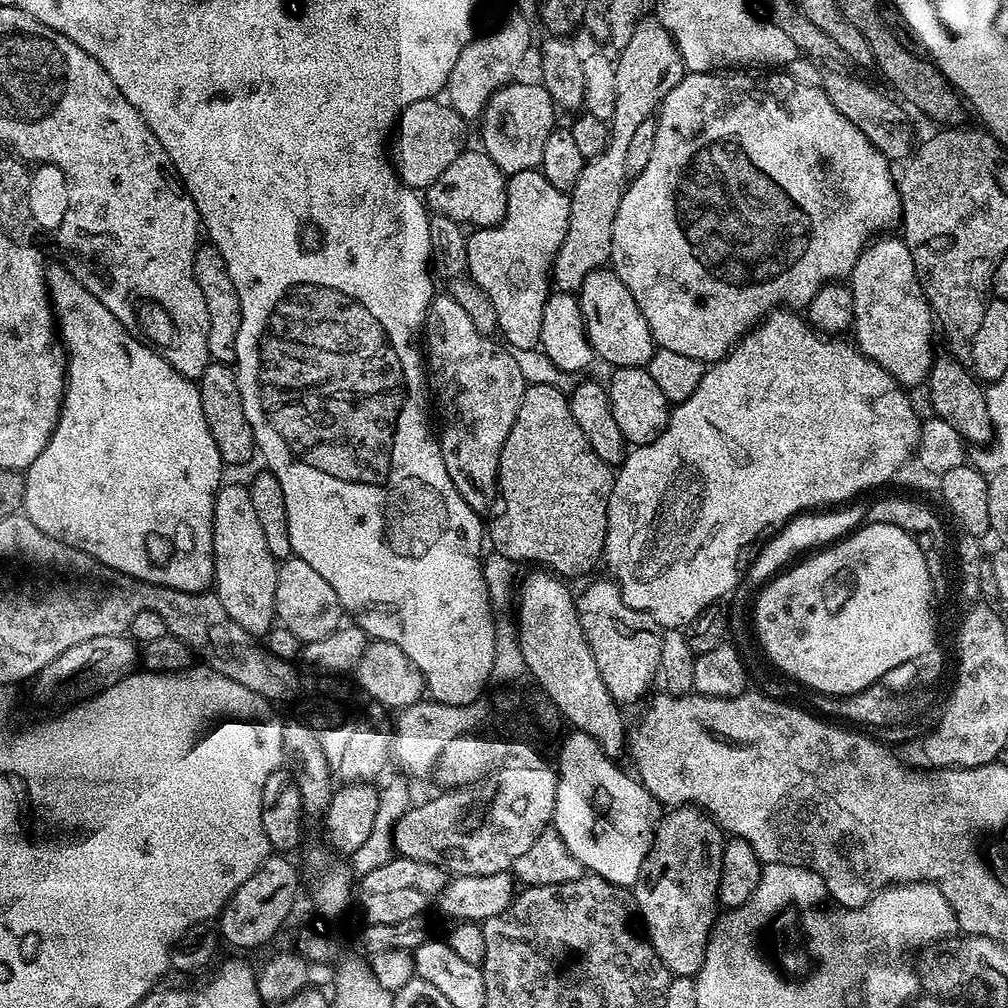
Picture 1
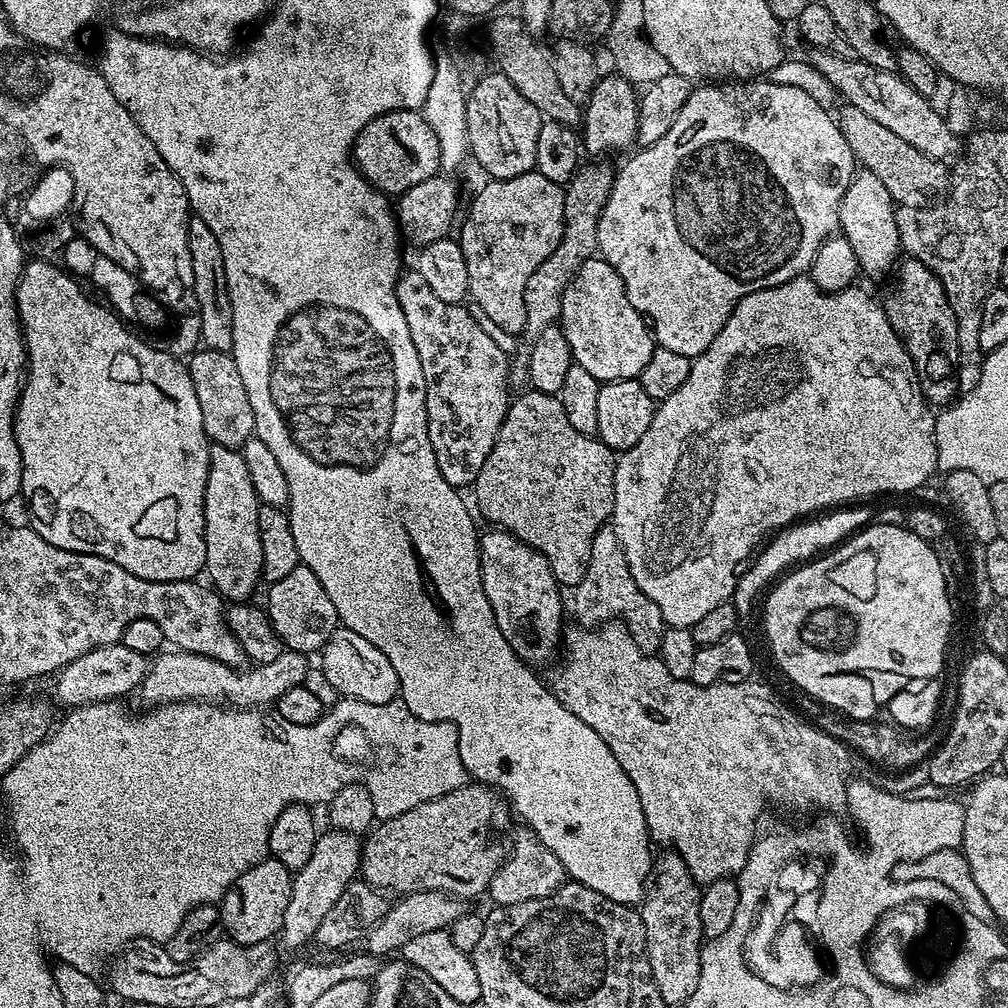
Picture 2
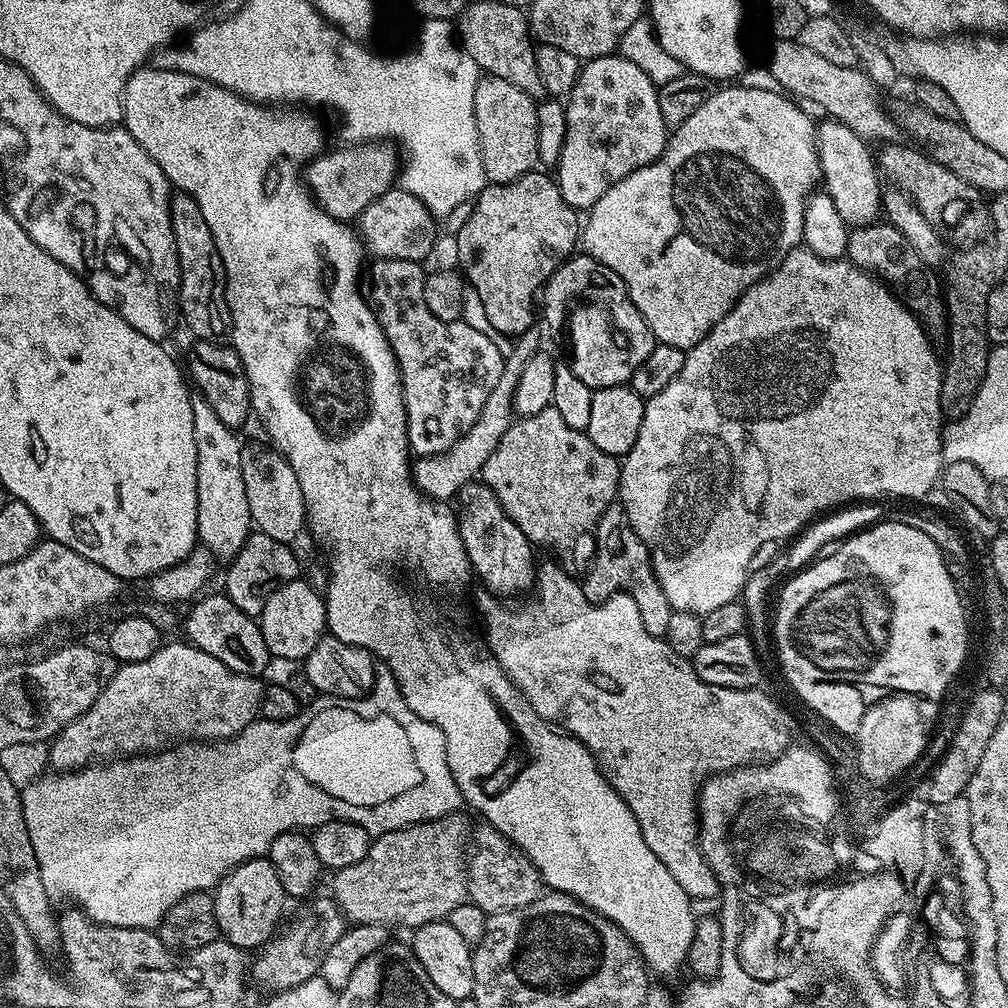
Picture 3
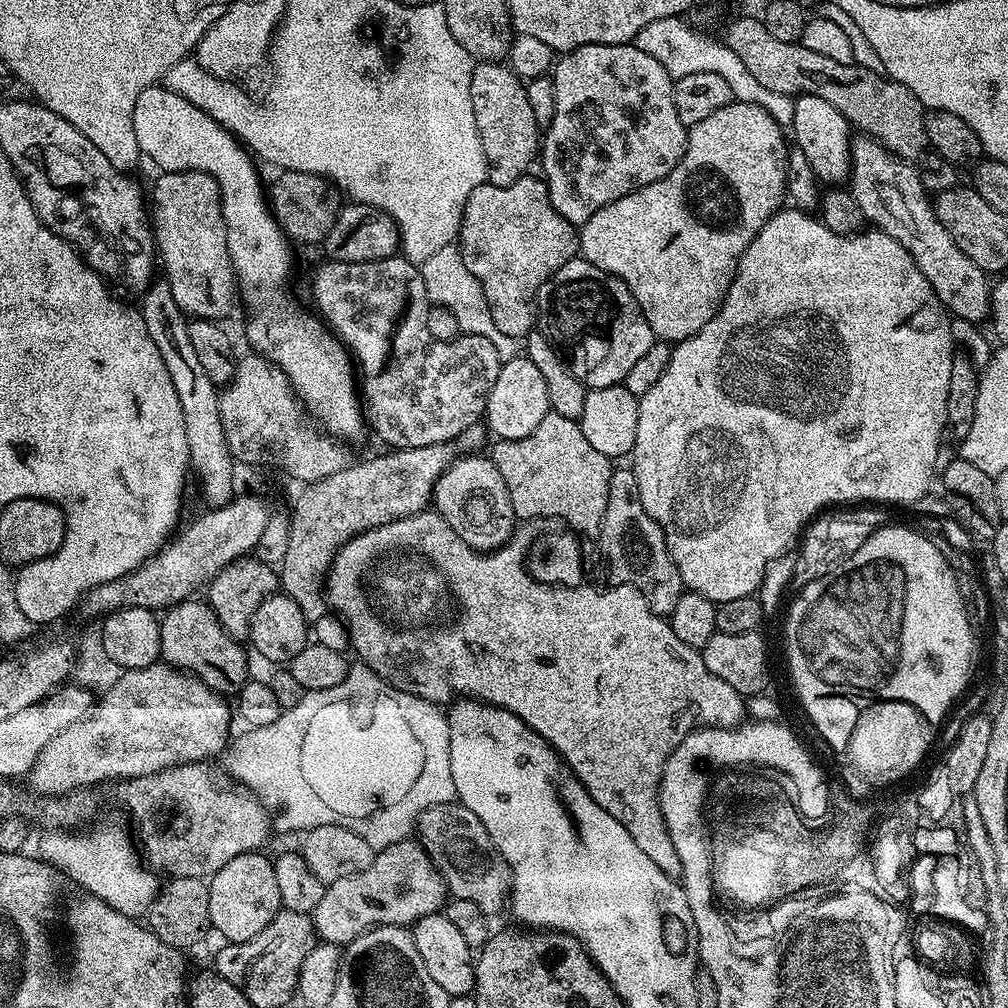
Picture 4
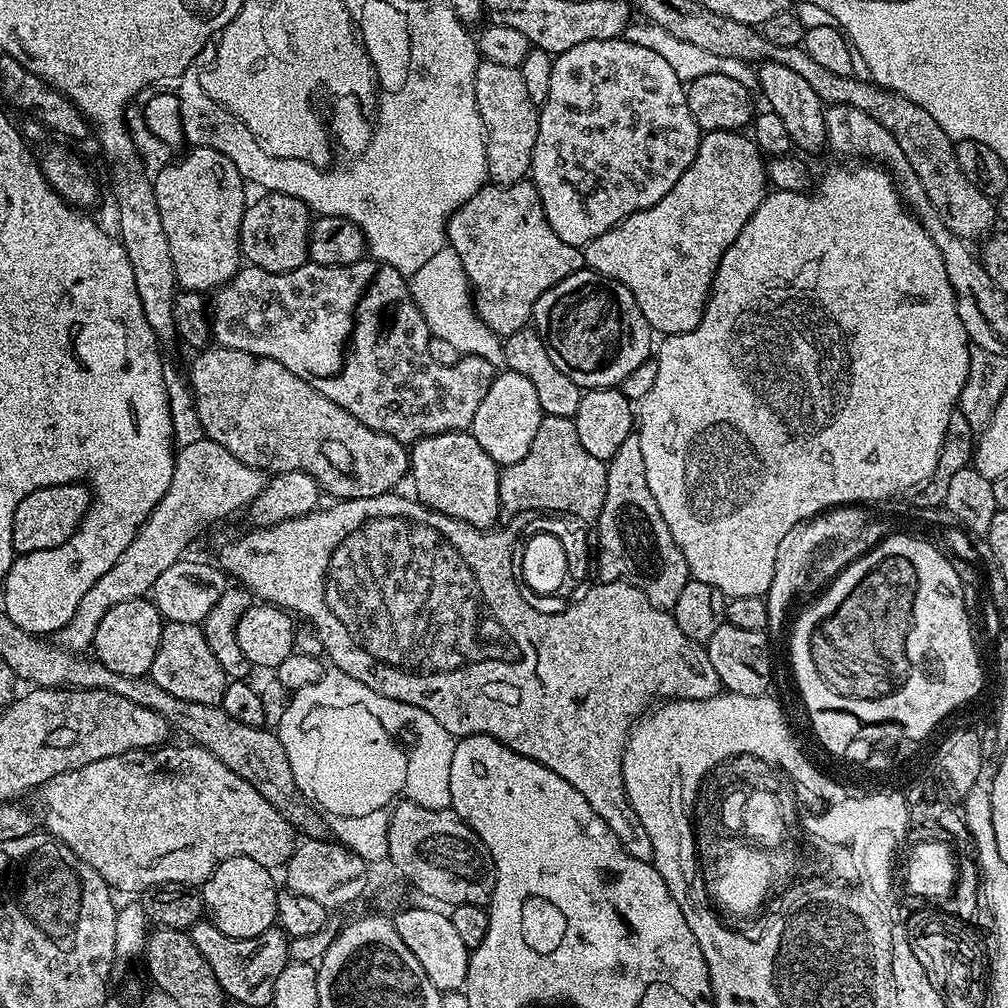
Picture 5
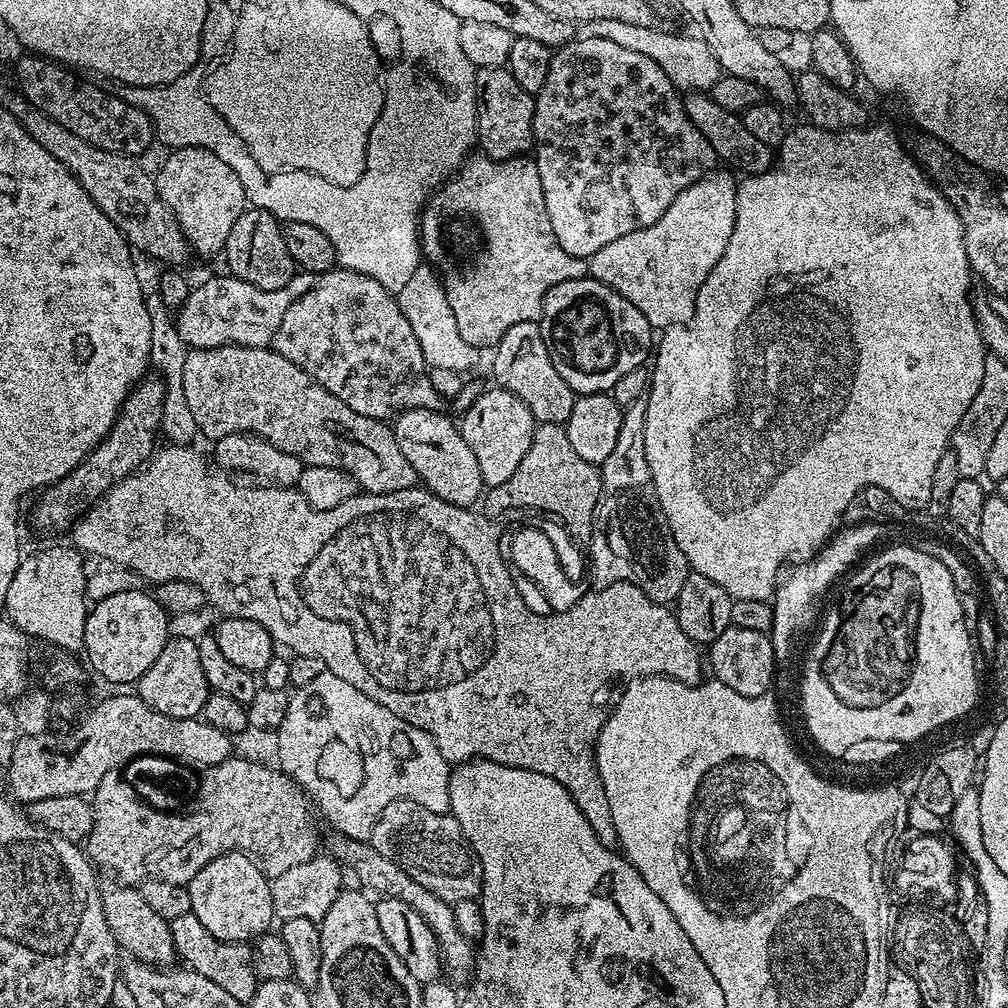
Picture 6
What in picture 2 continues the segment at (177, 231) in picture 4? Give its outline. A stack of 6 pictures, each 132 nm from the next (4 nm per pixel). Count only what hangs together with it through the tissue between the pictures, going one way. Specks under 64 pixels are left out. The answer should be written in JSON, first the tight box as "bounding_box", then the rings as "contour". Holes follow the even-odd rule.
{"bounding_box":[186,215,234,352],"contour":[[[193,215],[189,219],[186,246],[190,246],[190,262],[194,266],[194,294],[198,302],[200,338],[203,347],[219,352],[231,352],[234,342],[234,318],[230,306],[222,246],[218,246],[214,230],[210,230],[210,226],[206,226],[206,222],[202,222],[202,218],[198,215]]]}

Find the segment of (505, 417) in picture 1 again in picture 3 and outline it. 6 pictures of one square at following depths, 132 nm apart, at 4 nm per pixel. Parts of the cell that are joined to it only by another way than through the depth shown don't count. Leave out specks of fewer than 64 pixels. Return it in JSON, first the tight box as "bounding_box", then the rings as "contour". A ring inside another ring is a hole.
{"bounding_box":[366,260,505,457],"contour":[[[376,260],[373,265],[373,268],[369,267],[366,272],[366,296],[372,305],[372,311],[376,314],[380,329],[384,331],[384,337],[387,338],[388,345],[392,348],[392,353],[396,355],[396,367],[400,370],[400,387],[404,389],[404,409],[408,419],[408,447],[417,457],[437,456],[450,450],[450,446],[454,446],[454,442],[458,442],[458,438],[462,438],[466,434],[466,430],[470,430],[470,426],[474,426],[478,414],[482,414],[482,406],[486,406],[486,398],[490,398],[490,390],[494,390],[494,386],[498,386],[498,378],[502,378],[504,373],[505,353],[500,352],[498,346],[494,346],[494,342],[490,342],[490,338],[486,338],[486,334],[474,330],[474,326],[464,323],[463,319],[450,322],[439,321],[427,309],[427,304],[423,298],[426,272],[420,269],[423,267],[417,261]]]}

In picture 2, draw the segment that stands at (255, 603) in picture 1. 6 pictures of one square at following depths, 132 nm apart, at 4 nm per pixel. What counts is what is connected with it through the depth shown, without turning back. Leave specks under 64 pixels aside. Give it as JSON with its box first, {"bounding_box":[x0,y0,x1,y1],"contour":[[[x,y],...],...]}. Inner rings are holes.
{"bounding_box":[204,444,262,602],"contour":[[[212,444],[208,450],[208,473],[204,495],[204,537],[206,538],[206,562],[204,572],[209,576],[211,587],[225,601],[248,602],[252,591],[262,584],[262,538],[258,538],[258,514],[262,503],[251,482],[250,470],[243,454],[235,448]]]}

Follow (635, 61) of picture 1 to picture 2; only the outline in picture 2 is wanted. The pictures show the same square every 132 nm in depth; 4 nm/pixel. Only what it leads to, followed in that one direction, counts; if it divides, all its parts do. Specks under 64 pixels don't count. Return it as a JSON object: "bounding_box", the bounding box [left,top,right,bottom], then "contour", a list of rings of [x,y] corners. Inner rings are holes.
{"bounding_box":[522,162,614,342],"contour":[[[588,162],[577,171],[564,188],[564,229],[562,242],[554,246],[554,254],[530,274],[526,282],[526,326],[522,333],[523,339],[534,342],[542,334],[542,330],[553,327],[559,321],[562,310],[562,294],[566,286],[578,274],[578,270],[597,255],[598,218],[610,198],[610,190],[614,179],[613,169],[608,169],[604,162]]]}

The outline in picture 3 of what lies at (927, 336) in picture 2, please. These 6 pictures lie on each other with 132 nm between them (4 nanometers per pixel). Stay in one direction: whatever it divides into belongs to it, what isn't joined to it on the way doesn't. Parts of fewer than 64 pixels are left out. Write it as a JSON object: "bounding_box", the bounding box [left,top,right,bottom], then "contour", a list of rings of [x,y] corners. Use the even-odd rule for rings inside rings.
{"bounding_box":[847,222,946,329],"contour":[[[873,222],[853,227],[848,233],[847,259],[883,280],[899,296],[902,303],[920,319],[925,329],[945,327],[946,300],[942,295],[941,281],[940,284],[936,281],[937,273],[924,264],[922,258],[918,258],[910,242],[906,242],[906,238],[893,224]]]}

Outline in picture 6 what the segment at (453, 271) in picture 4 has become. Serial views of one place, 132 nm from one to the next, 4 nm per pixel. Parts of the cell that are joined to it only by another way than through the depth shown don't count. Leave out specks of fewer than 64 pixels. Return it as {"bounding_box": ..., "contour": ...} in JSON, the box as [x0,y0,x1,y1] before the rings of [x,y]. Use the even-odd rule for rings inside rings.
{"bounding_box":[398,266,478,374],"contour":[[[421,266],[418,270],[414,270],[410,282],[402,286],[398,299],[406,322],[410,322],[418,338],[418,346],[422,346],[425,365],[429,369],[437,367],[468,374],[476,364],[478,350],[470,346],[470,342],[466,342],[466,338],[462,338],[462,334],[458,331],[458,322],[454,322],[454,310],[450,310],[444,281],[440,279],[437,269],[432,266]]]}

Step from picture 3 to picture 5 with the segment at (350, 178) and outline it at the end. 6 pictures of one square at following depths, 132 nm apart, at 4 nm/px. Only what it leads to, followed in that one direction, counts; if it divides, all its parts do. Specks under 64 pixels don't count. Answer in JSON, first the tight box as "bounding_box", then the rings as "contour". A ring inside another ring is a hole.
{"bounding_box":[240,192,310,272],"contour":[[[270,192],[261,195],[261,200],[256,200],[247,205],[244,209],[244,217],[242,218],[242,226],[240,227],[240,255],[251,267],[261,268],[267,272],[289,272],[298,266],[309,263],[308,259],[308,230],[310,227],[310,210],[298,198],[290,198],[290,194],[285,192]]]}

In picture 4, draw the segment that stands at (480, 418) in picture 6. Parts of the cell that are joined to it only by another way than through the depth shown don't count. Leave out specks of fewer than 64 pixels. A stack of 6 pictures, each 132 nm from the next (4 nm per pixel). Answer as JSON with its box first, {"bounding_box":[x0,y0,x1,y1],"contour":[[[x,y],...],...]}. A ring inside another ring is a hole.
{"bounding_box":[483,354,550,440],"contour":[[[518,354],[513,360],[501,363],[498,378],[494,378],[494,386],[488,395],[486,410],[483,419],[486,427],[496,440],[517,440],[526,438],[542,418],[550,411],[548,395],[546,394],[546,381],[538,371],[538,366],[530,362],[527,355]]]}

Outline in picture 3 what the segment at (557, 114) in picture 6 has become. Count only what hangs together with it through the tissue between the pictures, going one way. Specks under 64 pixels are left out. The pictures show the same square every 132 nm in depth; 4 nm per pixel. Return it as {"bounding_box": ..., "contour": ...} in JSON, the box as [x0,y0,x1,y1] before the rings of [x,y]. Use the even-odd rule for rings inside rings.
{"bounding_box":[554,54,670,210],"contour":[[[619,54],[599,56],[587,61],[580,69],[580,77],[574,82],[564,104],[566,114],[566,142],[562,154],[554,165],[554,179],[560,186],[560,193],[571,208],[587,210],[622,178],[629,176],[647,164],[653,164],[668,145],[670,130],[662,122],[662,112],[658,110],[658,85],[650,82],[639,66],[634,66]]]}

